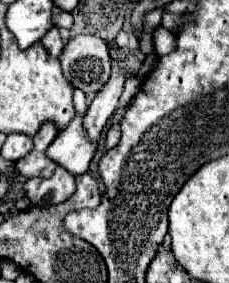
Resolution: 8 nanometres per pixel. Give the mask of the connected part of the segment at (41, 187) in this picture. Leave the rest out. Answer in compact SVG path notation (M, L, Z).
M61 166L49 178L29 178L25 184L33 206L51 206L67 200L75 192L75 178Z

